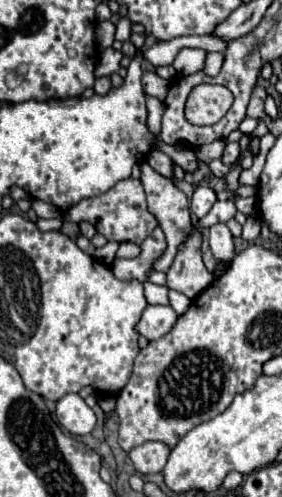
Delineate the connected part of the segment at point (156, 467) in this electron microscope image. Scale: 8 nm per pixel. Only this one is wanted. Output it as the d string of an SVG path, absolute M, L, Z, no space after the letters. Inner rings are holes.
M145 442L129 452L129 458L133 460L137 472L141 474L157 474L165 468L169 460L171 448L163 442Z

